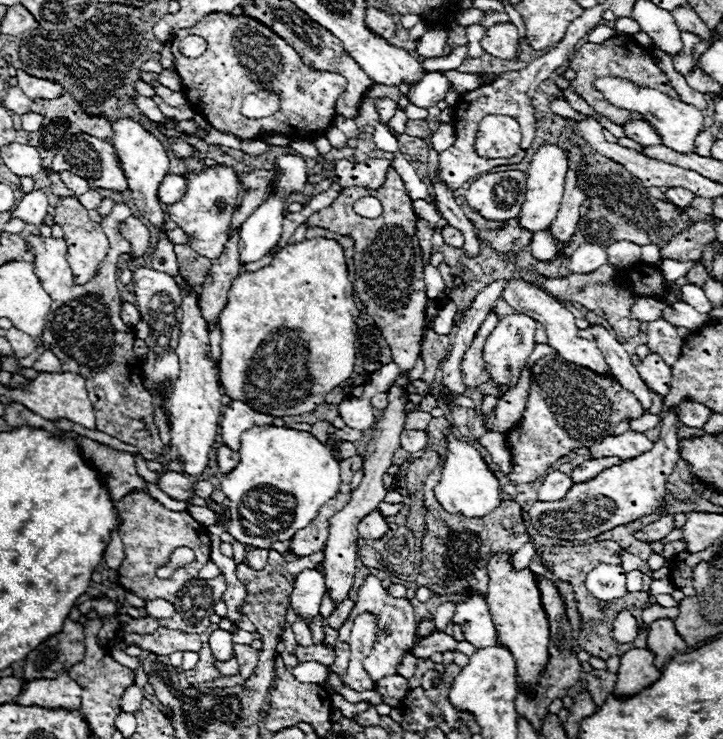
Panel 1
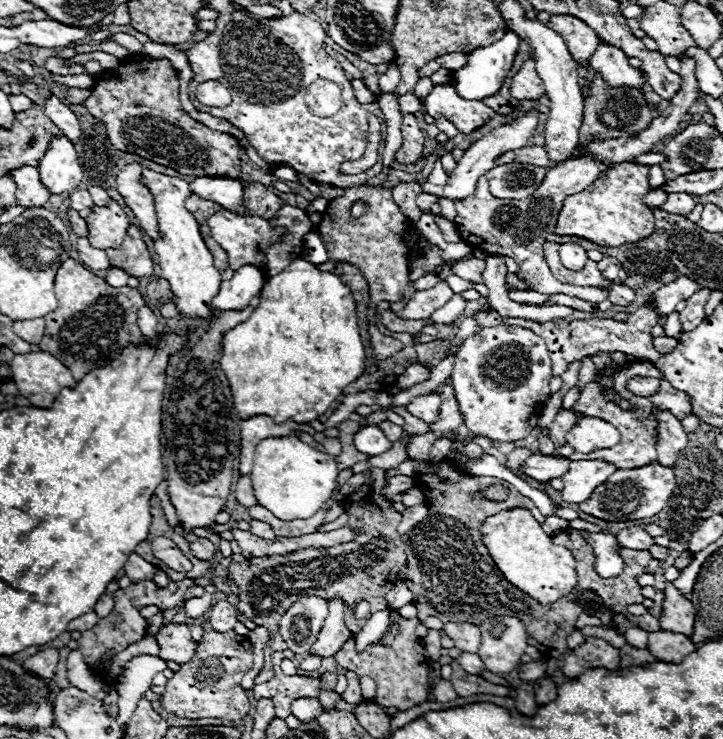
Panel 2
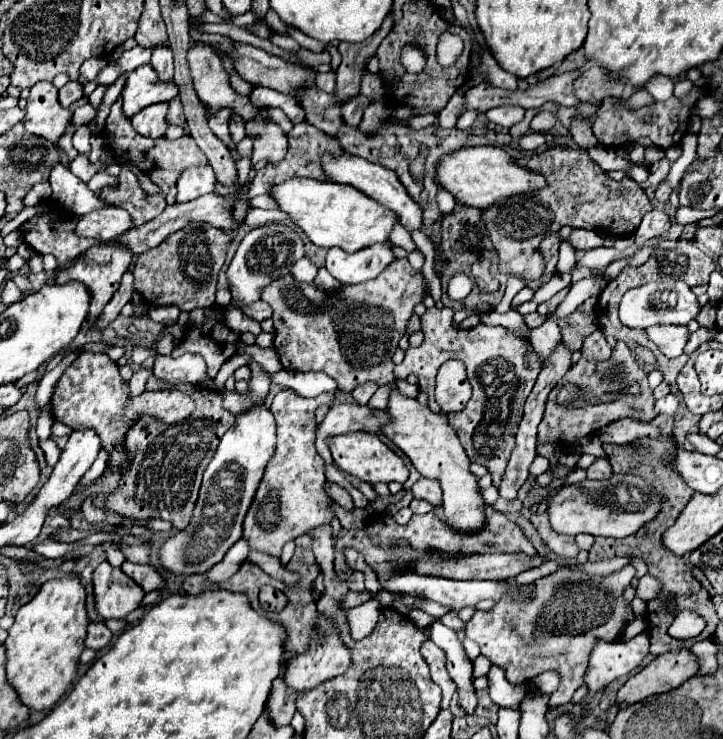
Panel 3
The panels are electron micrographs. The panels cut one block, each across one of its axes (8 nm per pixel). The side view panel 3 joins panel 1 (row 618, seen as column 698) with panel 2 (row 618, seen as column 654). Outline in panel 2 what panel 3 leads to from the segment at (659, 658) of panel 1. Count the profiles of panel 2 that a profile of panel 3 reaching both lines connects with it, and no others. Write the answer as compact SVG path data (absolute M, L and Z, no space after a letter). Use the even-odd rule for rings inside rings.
M672 582L666 584L664 590L664 604L662 604L662 614L658 618L662 630L670 632L682 632L684 636L692 636L694 628L694 618L696 610L690 600L686 600L674 586Z

